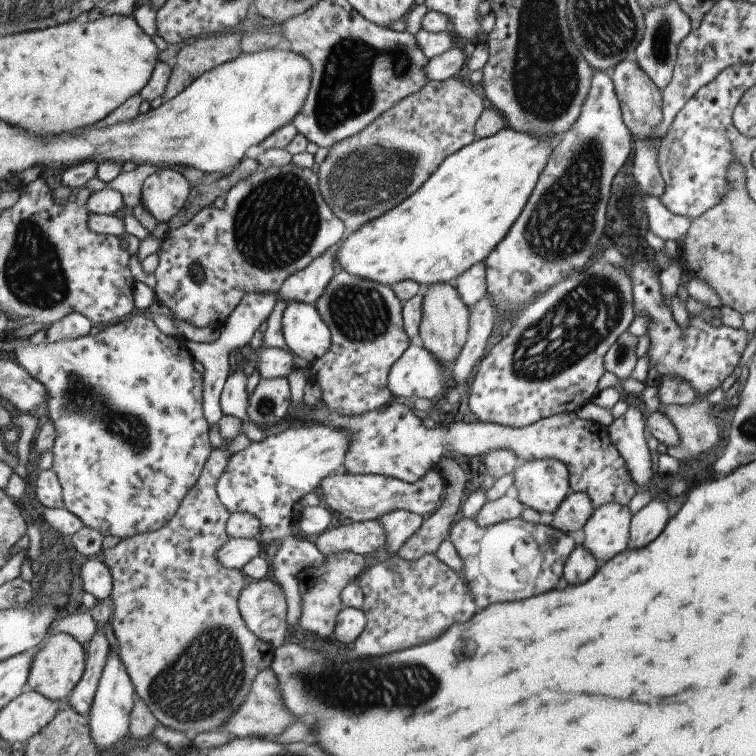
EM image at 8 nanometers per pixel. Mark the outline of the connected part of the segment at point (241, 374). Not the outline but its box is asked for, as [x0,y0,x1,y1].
[223,360,250,420]

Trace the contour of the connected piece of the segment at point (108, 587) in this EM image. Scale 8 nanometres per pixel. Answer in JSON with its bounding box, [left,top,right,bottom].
[82,557,114,600]

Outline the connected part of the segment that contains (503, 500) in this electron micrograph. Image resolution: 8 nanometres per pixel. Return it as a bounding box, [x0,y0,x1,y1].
[476,495,527,527]

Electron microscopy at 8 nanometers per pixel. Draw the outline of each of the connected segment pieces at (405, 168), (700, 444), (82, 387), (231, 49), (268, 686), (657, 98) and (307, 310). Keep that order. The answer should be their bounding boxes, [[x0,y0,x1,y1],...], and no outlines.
[[319,76,487,232],[657,400,721,460],[13,313,213,540],[164,32,243,99],[222,668,300,737],[613,61,663,138],[283,304,333,364]]

